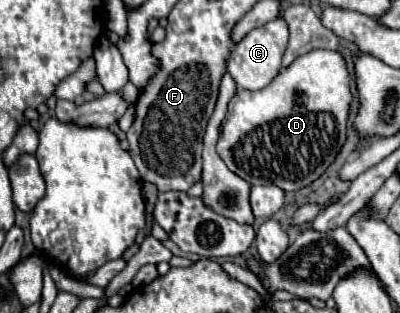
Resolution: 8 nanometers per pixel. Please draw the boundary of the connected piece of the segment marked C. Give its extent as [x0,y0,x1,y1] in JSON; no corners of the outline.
[227,19,289,91]

